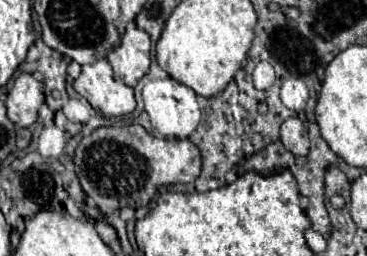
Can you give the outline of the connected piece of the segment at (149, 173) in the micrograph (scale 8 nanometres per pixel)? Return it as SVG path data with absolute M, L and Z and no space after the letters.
M141 125L129 127L99 127L91 135L85 135L75 149L73 157L77 179L87 197L91 197L103 215L113 215L123 207L145 207L155 195L159 185L193 183L201 173L201 153L189 139L157 139L149 135Z

